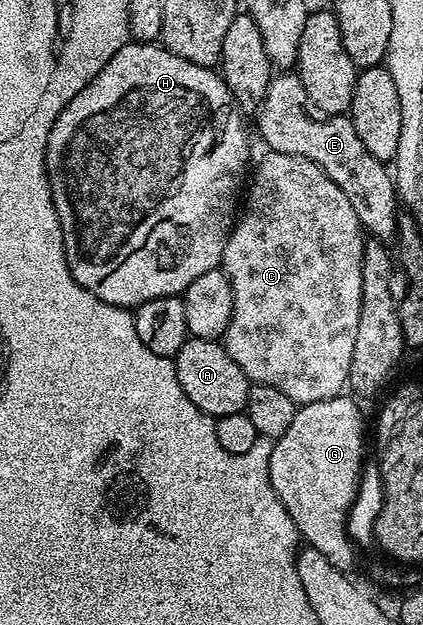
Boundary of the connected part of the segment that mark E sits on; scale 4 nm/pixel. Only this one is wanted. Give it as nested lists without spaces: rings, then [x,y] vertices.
[[[272,75],[271,85],[267,87],[263,103],[257,109],[259,132],[268,144],[266,147],[272,152],[309,158],[309,162],[316,164],[326,176],[337,182],[337,186],[341,186],[341,190],[349,193],[359,221],[363,223],[364,233],[390,245],[399,231],[401,215],[394,175],[386,163],[367,151],[357,136],[350,115],[320,118],[309,111],[306,98],[298,75]]]

